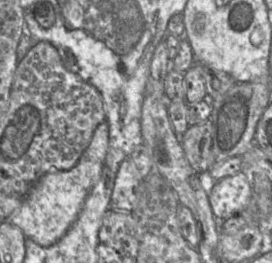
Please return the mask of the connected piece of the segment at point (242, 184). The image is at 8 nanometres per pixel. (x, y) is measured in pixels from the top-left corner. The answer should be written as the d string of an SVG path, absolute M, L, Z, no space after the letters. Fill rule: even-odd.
M244 172L222 178L208 187L208 200L214 217L218 221L239 214L252 197L250 177Z

